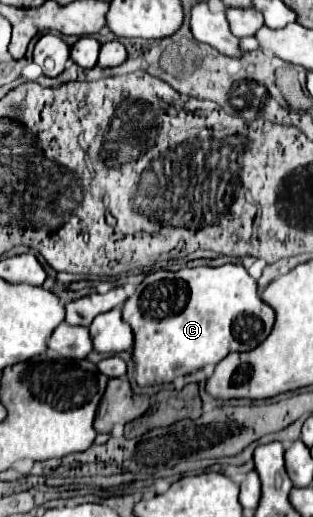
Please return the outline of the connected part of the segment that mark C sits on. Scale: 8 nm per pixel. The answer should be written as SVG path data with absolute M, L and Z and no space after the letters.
M242 263L222 267L194 267L180 271L150 273L122 307L122 319L134 329L134 361L136 381L140 387L154 383L170 383L176 377L202 369L208 363L220 363L232 351L252 351L274 327L274 309L260 299L258 283Z

